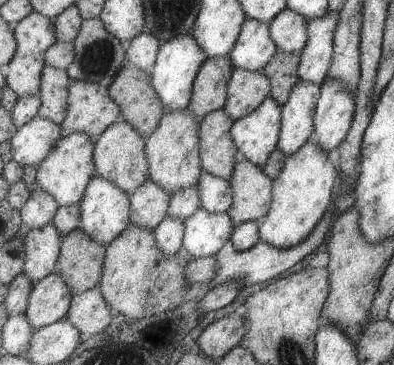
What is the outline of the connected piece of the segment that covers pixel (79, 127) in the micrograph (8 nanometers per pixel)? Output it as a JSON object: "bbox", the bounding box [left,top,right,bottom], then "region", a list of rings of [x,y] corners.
{"bbox":[62,81,122,142],"region":[[[72,81],[70,85],[69,106],[66,120],[62,122],[63,137],[73,133],[87,133],[93,142],[122,118],[122,110],[111,96],[110,87],[105,87],[98,82]]]}

